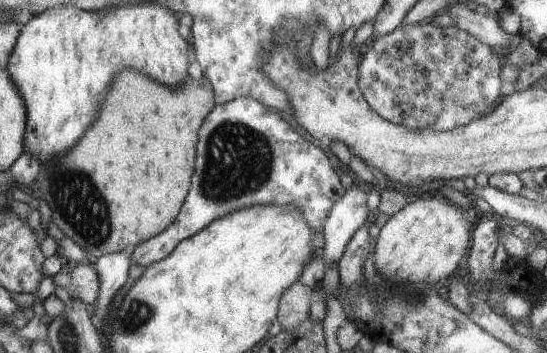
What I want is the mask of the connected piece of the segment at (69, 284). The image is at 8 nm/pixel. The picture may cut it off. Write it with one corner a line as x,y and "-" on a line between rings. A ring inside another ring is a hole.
89,262
74,266
66,264
52,278
54,285
66,290
71,298
74,297
90,306
95,303
100,281
99,275

